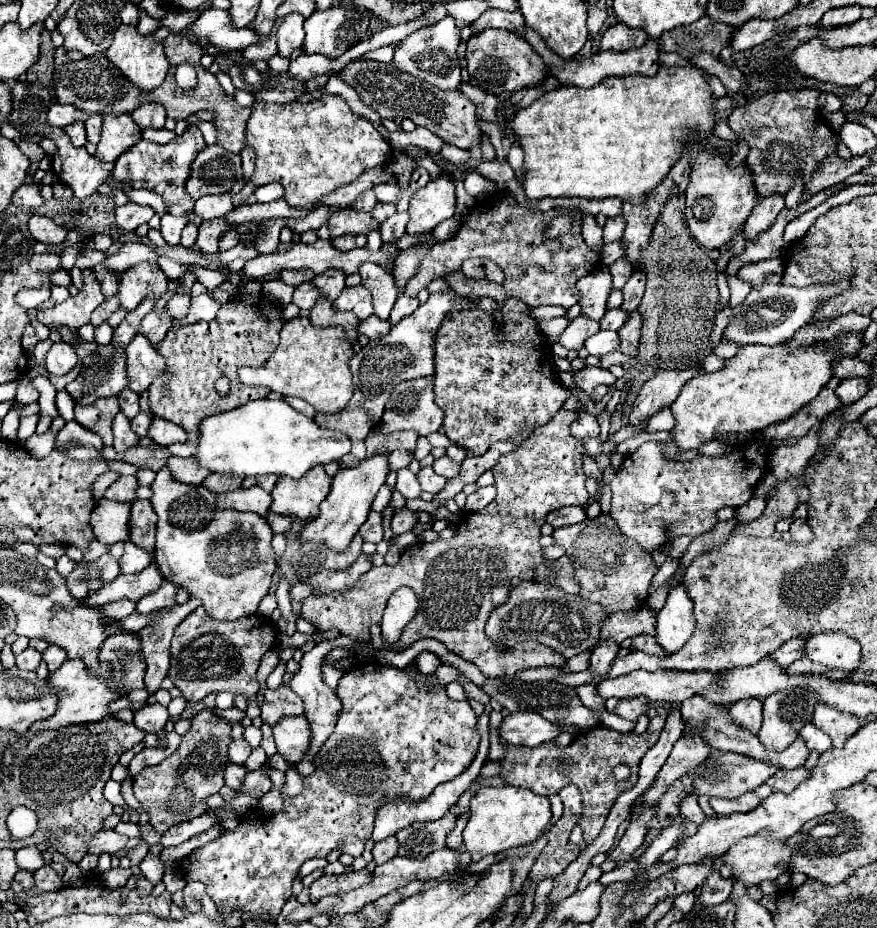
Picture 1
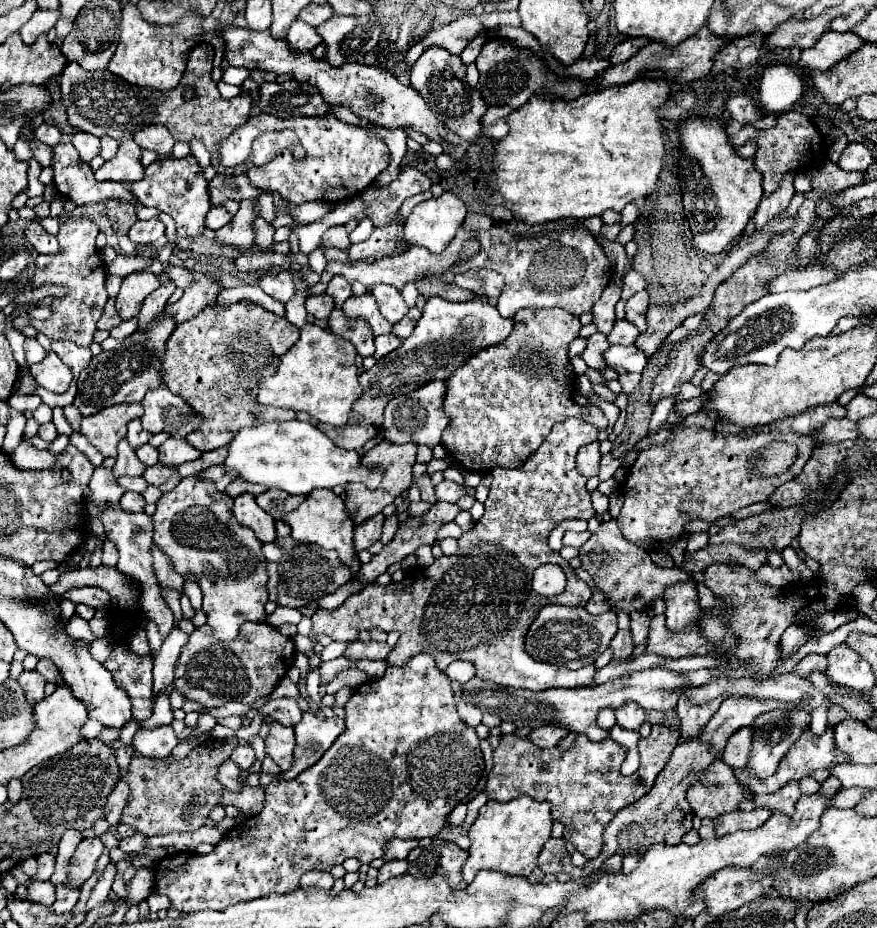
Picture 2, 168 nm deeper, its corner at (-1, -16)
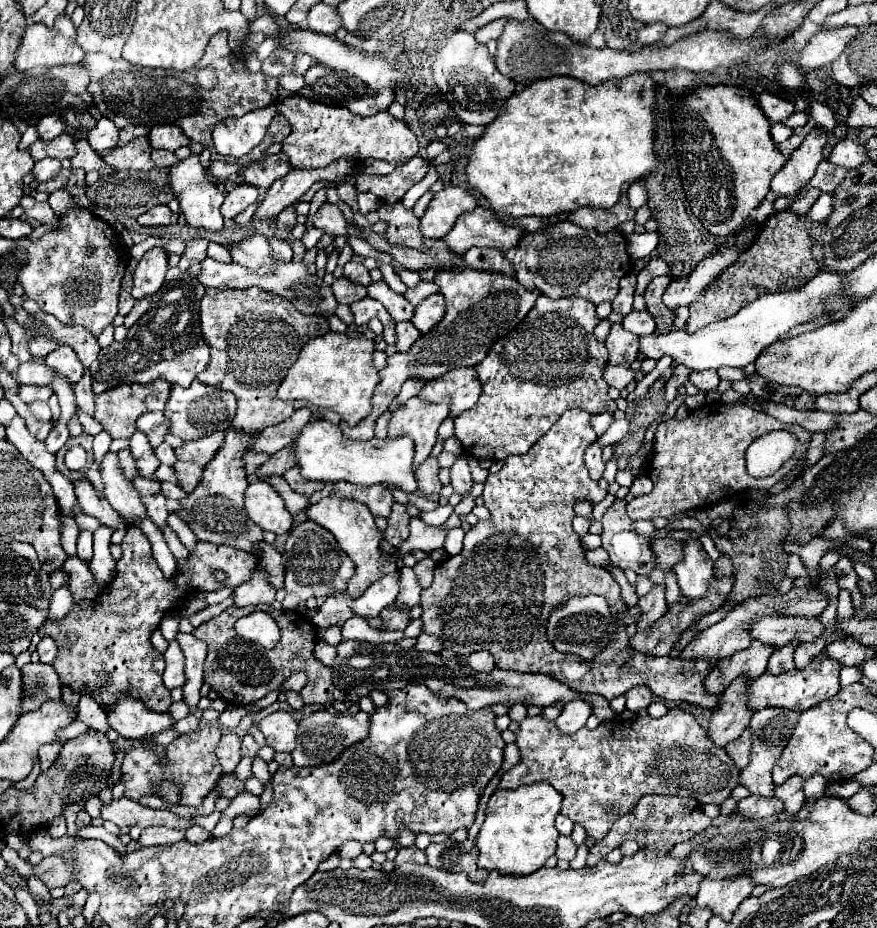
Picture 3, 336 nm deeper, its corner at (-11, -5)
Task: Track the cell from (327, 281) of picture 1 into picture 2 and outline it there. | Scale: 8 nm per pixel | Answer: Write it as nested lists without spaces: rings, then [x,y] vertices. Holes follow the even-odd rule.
[[[335,276],[335,278],[327,284],[327,294],[333,296],[335,306],[341,308],[343,302],[351,296],[351,284],[349,284],[343,276]]]

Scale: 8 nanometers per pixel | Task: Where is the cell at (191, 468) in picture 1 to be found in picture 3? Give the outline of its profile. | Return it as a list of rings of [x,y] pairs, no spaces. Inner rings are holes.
[[[249,453],[249,455],[245,455],[243,457],[243,461],[245,461],[245,471],[247,471],[247,475],[253,475],[257,469],[259,469],[259,465],[263,465],[265,461],[269,459],[269,455],[265,455],[265,453]]]

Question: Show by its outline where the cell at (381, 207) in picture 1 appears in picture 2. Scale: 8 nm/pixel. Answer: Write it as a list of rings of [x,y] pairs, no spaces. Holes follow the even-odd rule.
[[[405,168],[401,170],[399,178],[393,180],[387,186],[381,188],[367,188],[361,196],[363,200],[369,204],[369,212],[367,218],[377,226],[383,228],[387,224],[391,224],[391,216],[395,216],[395,212],[399,212],[401,204],[419,192],[425,192],[431,188],[431,180],[415,170],[415,168]]]

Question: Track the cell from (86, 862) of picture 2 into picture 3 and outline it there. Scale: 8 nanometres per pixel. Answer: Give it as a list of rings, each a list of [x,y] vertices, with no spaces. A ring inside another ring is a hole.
[[[47,857],[33,867],[33,875],[39,877],[49,889],[65,887],[67,883],[73,881],[73,867],[63,857]]]

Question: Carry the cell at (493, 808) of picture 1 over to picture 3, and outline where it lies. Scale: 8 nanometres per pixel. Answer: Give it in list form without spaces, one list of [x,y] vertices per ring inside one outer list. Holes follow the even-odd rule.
[[[543,781],[513,791],[497,789],[487,803],[485,823],[475,839],[479,849],[479,867],[513,875],[525,875],[533,873],[533,869],[541,869],[557,849],[559,831],[555,829],[555,817],[559,815],[561,799],[561,793]]]

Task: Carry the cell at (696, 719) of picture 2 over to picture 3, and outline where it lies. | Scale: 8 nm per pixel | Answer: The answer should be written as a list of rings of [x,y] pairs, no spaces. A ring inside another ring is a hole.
[[[753,641],[745,651],[737,651],[733,657],[719,661],[717,669],[705,679],[705,689],[709,693],[721,693],[733,679],[745,675],[747,679],[757,679],[767,669],[767,661],[773,653],[773,645]]]

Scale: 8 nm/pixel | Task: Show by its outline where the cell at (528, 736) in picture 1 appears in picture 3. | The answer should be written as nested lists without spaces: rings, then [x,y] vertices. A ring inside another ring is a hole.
[[[569,701],[569,705],[565,705],[563,713],[557,717],[555,725],[563,733],[575,733],[581,727],[585,727],[585,721],[591,713],[591,705],[585,705],[585,701]]]

